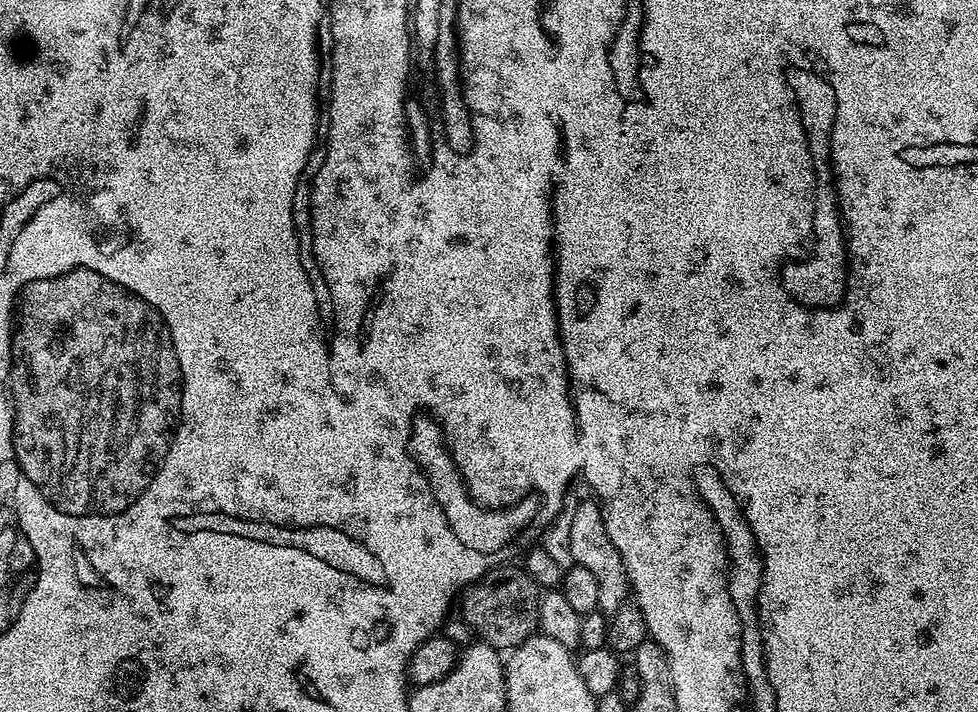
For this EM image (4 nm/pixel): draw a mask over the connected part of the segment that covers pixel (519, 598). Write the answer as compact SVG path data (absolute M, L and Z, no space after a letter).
M493 569L487 576L469 585L461 595L461 619L487 644L499 652L508 652L517 648L539 629L537 606L540 588L523 571Z

